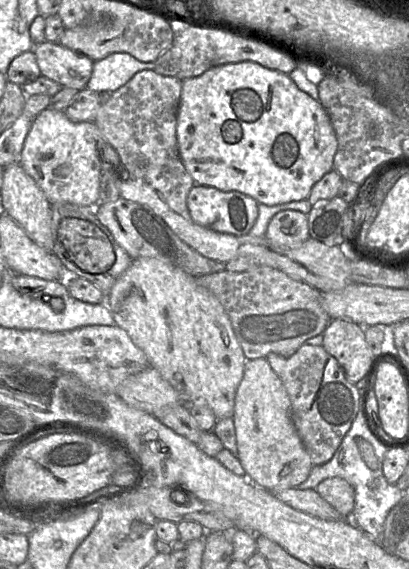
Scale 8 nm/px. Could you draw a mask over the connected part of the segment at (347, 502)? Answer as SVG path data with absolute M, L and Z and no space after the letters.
M325 479L318 484L316 492L339 513L341 518L351 517L355 506L355 492L345 479Z

